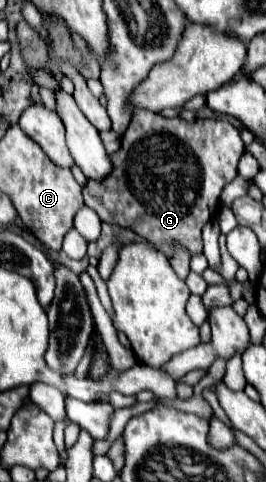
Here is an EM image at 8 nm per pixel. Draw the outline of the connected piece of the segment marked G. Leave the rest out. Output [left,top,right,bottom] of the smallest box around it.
[82,111,246,257]

